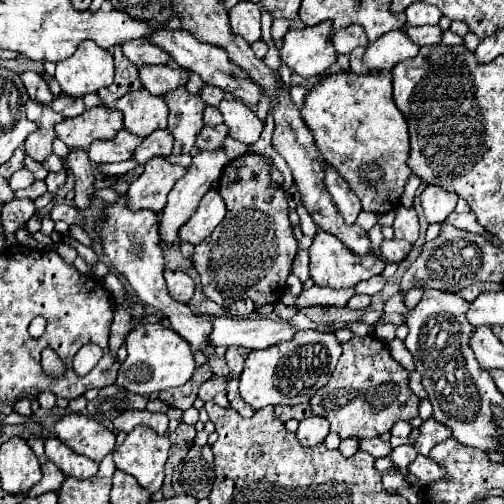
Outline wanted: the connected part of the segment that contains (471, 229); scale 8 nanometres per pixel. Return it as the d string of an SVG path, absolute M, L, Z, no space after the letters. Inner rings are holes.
M468 211L468 213L452 213L452 215L446 219L446 223L448 223L448 225L454 225L456 229L468 231L468 233L480 233L480 235L488 237L490 241L494 241L492 233L490 233L490 231L486 231L484 227L480 227L480 225L478 225L476 215L474 215L472 211Z

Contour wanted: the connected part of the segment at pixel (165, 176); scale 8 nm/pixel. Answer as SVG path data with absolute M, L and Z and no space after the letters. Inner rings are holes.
M152 157L144 165L144 173L126 191L126 205L130 209L150 209L154 213L162 213L170 189L184 171L184 167L172 165L164 157Z

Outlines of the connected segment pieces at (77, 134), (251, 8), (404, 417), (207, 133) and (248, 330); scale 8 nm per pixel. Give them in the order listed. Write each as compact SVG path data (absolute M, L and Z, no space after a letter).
M94 107L94 109L86 109L80 117L58 123L56 135L70 149L88 151L92 141L112 139L120 129L122 129L122 113L118 109Z
M240 1L230 9L230 29L232 33L244 37L244 41L254 43L262 37L260 33L260 9L252 1Z
M374 335L352 337L342 345L342 357L330 383L310 399L312 411L330 421L330 431L342 439L380 437L398 421L410 421L418 415L420 399L408 387L408 371L392 359L386 343Z
M224 123L216 125L216 127L204 125L200 129L200 137L196 137L196 147L198 149L208 149L208 151L218 149L226 137L228 137L228 127Z
M214 317L214 331L210 333L212 345L240 345L248 349L268 349L272 345L290 341L296 335L296 327L290 319L268 319L268 317Z

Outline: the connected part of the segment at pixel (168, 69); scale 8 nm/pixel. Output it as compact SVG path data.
M144 65L140 67L140 79L144 89L148 89L152 95L164 95L172 89L184 87L188 83L190 73L182 67L174 65Z

